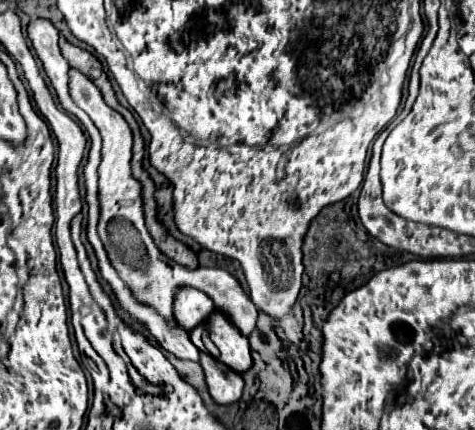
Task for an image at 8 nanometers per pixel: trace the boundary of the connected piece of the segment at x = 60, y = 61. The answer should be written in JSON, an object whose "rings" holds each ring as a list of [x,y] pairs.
{"rings":[[[35,18],[27,26],[27,36],[29,36],[31,44],[33,44],[33,50],[35,50],[37,58],[43,64],[43,70],[45,70],[47,78],[51,80],[51,84],[53,84],[53,88],[57,92],[57,98],[59,98],[63,110],[73,114],[73,116],[77,116],[79,122],[87,128],[89,138],[91,138],[91,148],[101,148],[101,134],[99,134],[99,130],[95,128],[91,118],[81,108],[77,108],[77,104],[71,100],[71,96],[67,92],[69,64],[61,56],[59,46],[57,46],[57,40],[59,40],[57,28],[47,18]]]}

